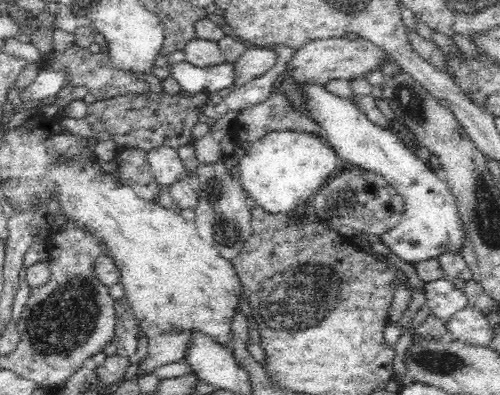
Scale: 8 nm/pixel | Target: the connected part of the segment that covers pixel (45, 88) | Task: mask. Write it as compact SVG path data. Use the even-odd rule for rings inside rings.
M42 69L38 72L36 80L24 88L24 91L18 91L17 95L20 95L22 102L42 100L48 97L56 97L64 86L69 86L69 78L65 72Z

